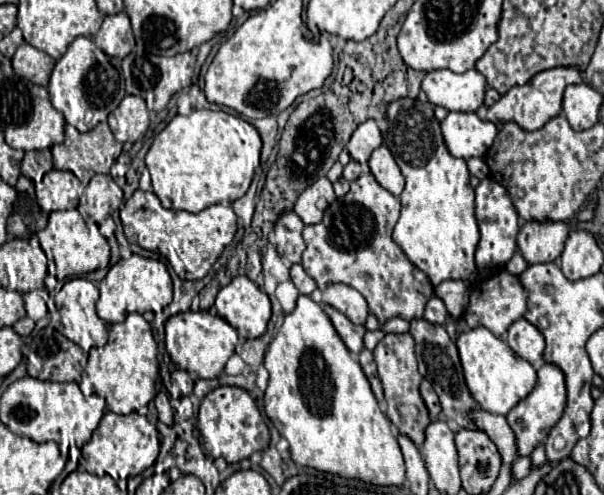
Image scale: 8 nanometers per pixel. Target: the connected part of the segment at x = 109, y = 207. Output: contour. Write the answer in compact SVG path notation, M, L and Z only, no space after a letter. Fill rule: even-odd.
M97 174L85 187L77 209L87 225L99 229L101 221L119 210L123 199L122 189L110 175Z

